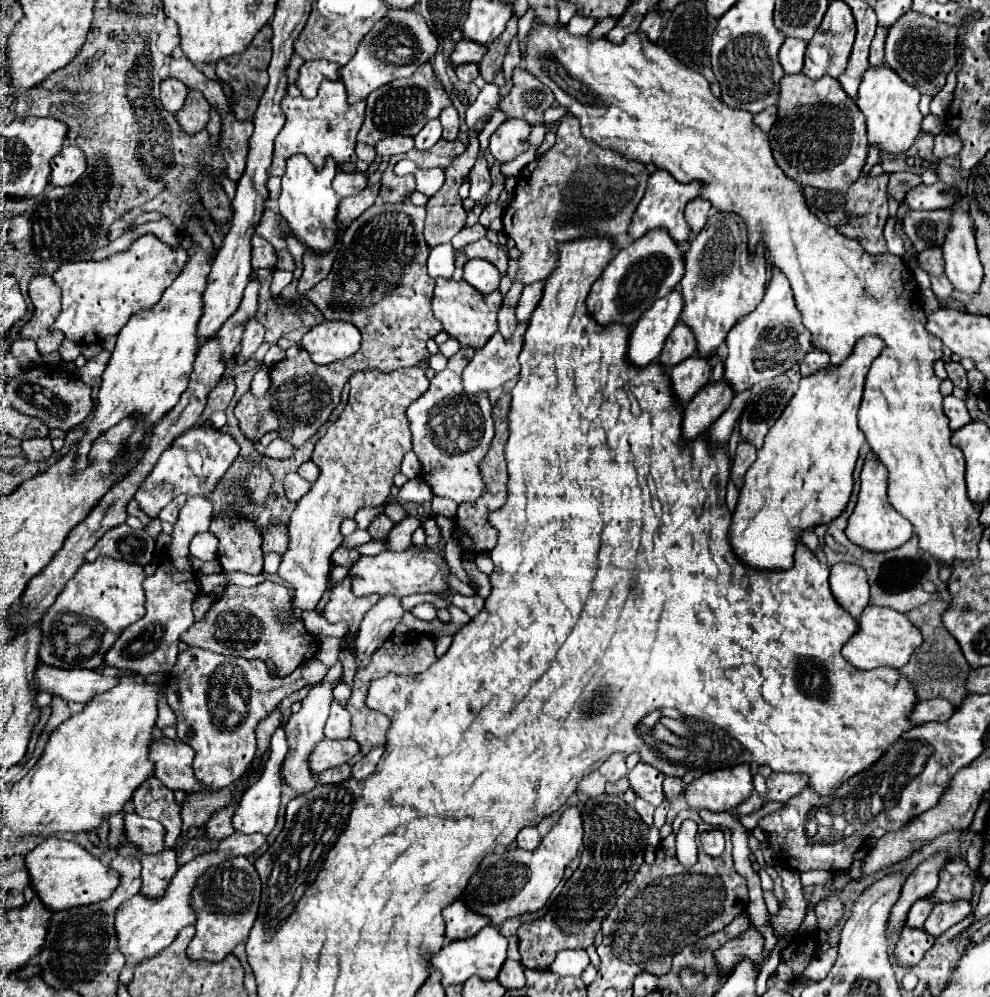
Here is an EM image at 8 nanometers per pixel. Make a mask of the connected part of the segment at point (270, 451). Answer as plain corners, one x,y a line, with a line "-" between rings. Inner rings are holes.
282,438
272,440
272,442
268,444
266,452
264,452
264,456
268,456
268,458
288,458
288,456
292,456
292,454
294,454
294,450
292,450
290,444
286,444
286,440
282,440

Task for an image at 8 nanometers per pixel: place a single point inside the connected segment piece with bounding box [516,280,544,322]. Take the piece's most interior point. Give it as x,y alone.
532,293

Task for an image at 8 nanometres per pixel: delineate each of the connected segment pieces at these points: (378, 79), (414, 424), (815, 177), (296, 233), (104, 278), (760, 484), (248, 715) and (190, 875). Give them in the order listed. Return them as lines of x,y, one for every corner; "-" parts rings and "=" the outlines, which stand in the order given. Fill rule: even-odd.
390,10
360,42
352,60
342,66
340,80
348,92
348,104
366,100
368,94
396,78
404,78
416,70
416,66
428,62
438,50
438,40
430,32
424,18
414,10
=
462,346
448,358
448,366
430,380
430,388
408,408
412,450
418,456
422,470
420,478
432,488
434,496
450,498
456,504
478,500
484,484
478,464
486,456
494,438
492,404
486,392
468,394
462,386
462,370
474,356
474,348
=
802,74
780,80
778,118
768,132
776,164
800,184
822,190
850,188
866,164
866,124
862,112
832,76
810,80
-
820,104
820,106
818,106
-
826,104
826,106
824,106
=
292,156
286,164
286,174
282,176
282,194
278,198
278,210
290,230
290,234
300,240
310,252
326,254
336,244
342,224
338,222
338,204
340,198
332,190
332,180
336,176
334,162
324,164
322,170
316,170
304,156
=
144,234
128,250
116,252
100,262
68,262
54,272
54,282
62,290
62,310
52,328
60,330
76,344
98,344
110,334
118,334
132,314
152,308
164,290
176,280
188,262
188,252
160,242
154,234
=
876,336
862,338
854,352
838,368
828,372
816,372
814,376
804,376
796,394
792,396
780,420
768,430
764,446
758,450
758,458
748,468
744,476
744,486
740,488
740,498
732,514
730,526
730,546
742,564
754,570
788,570
794,566
794,550
804,530
812,530
820,524
830,524
846,508
852,492
852,472
858,460
860,446
866,442
864,434
858,430
858,408
862,402
862,390
866,372
872,360
882,352
882,342
=
188,648
184,654
178,656
178,664
170,672
173,681
168,682
166,698
170,708
176,714
176,732
182,742
194,748
194,776
204,784
206,790
216,792
224,786
230,786
236,782
242,774
246,774
250,762
256,758
256,726
292,692
312,686
324,680
330,666
320,662
318,658
308,660
306,664
298,666
292,674
286,678
272,676
266,668
264,660
246,660
246,658
232,658
232,656
220,656
202,648
=
234,832
226,840
220,842
218,850
208,852
208,854
200,854
194,860
190,860
188,864
180,866
178,872
172,878
164,898
152,900
152,898
144,898
140,894
136,894
134,898
120,904
120,908
116,910
114,930
116,930
116,938
118,938
118,950
126,956
126,966
138,966
144,960
148,960
152,956
158,956
166,946
170,946
174,942
174,938
178,936
178,932
184,926
194,924
194,912
188,906
188,896
190,896
190,888
194,886
194,880
198,880
198,876
206,868
210,868
214,864
220,864
222,860
228,860
232,856
250,856
264,842
266,842
264,836
258,836
258,834
248,836
248,834
242,834
242,832

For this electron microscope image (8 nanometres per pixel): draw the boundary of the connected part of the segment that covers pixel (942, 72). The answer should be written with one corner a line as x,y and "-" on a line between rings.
910,10
888,32
884,62
898,76
902,76
904,82
914,86
920,94
936,96
946,84
948,72
956,66
956,38
958,38
958,26
944,24
930,16

